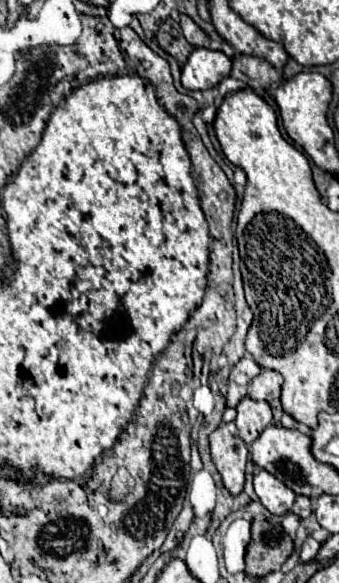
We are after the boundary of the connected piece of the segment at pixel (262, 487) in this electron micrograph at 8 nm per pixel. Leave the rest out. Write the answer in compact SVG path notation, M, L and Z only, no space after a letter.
M261 470L253 480L255 492L261 500L261 504L271 514L285 514L291 510L291 504L295 502L295 492L287 488L281 480L277 480L273 474Z

